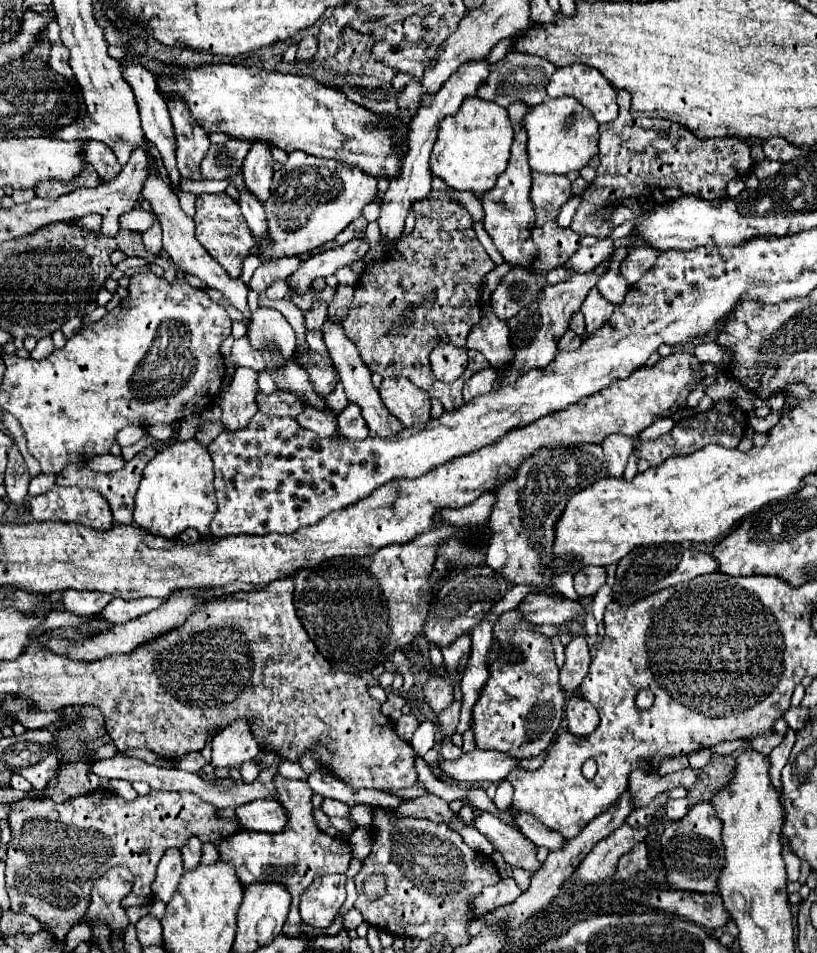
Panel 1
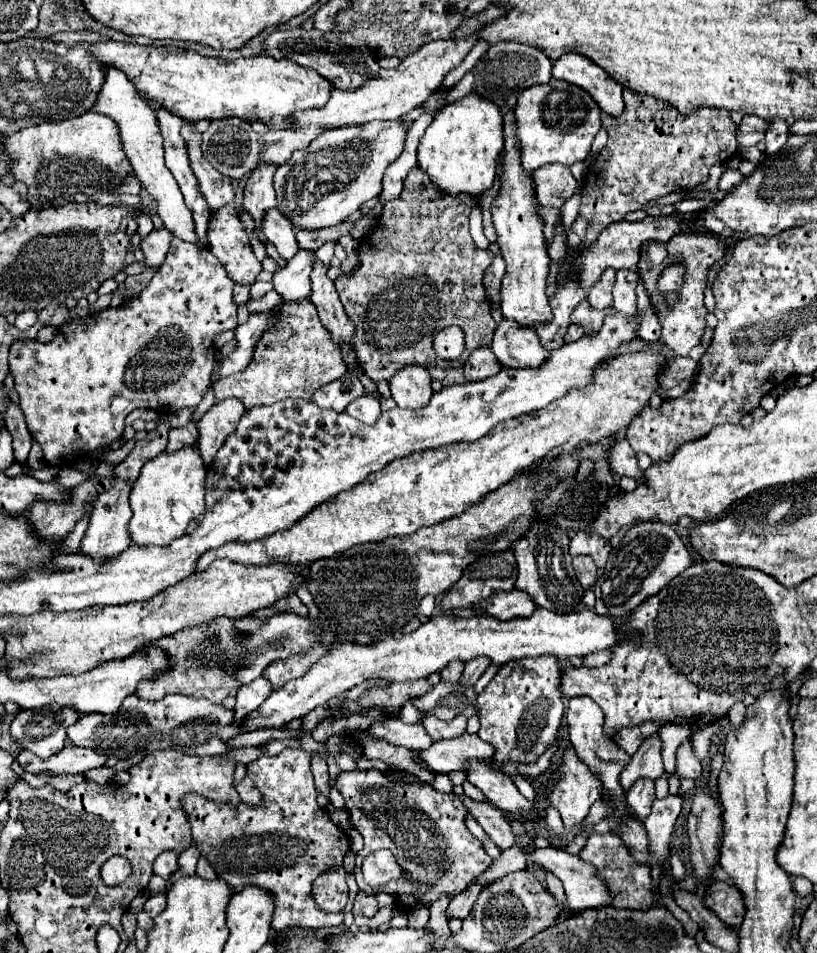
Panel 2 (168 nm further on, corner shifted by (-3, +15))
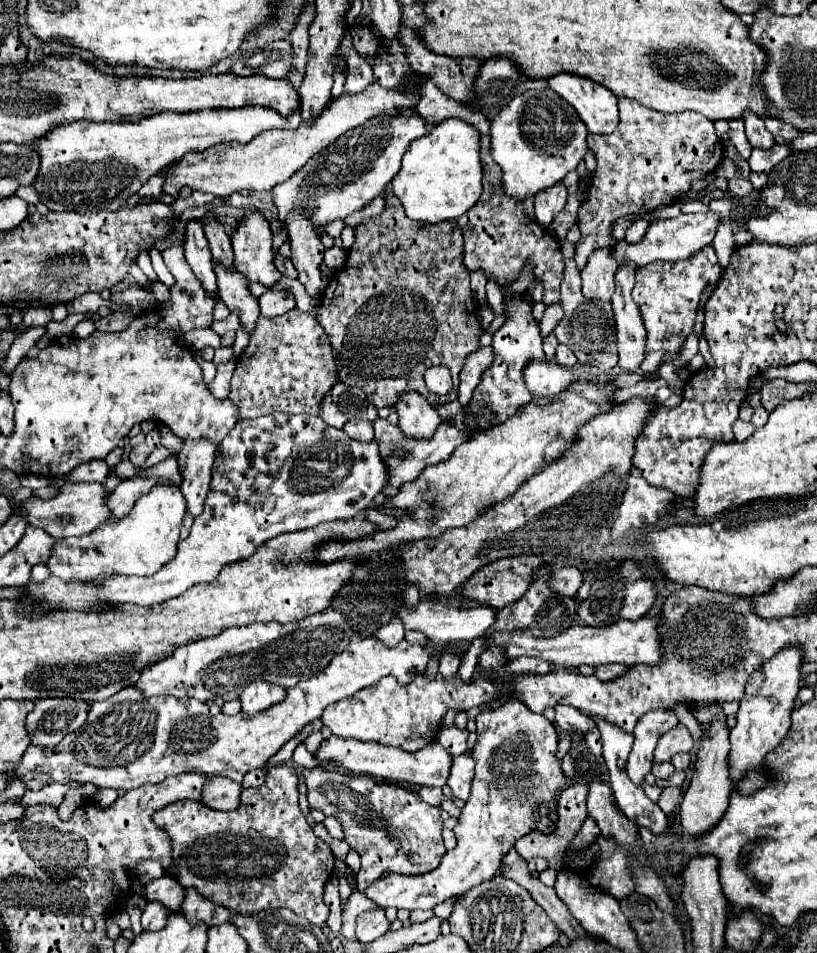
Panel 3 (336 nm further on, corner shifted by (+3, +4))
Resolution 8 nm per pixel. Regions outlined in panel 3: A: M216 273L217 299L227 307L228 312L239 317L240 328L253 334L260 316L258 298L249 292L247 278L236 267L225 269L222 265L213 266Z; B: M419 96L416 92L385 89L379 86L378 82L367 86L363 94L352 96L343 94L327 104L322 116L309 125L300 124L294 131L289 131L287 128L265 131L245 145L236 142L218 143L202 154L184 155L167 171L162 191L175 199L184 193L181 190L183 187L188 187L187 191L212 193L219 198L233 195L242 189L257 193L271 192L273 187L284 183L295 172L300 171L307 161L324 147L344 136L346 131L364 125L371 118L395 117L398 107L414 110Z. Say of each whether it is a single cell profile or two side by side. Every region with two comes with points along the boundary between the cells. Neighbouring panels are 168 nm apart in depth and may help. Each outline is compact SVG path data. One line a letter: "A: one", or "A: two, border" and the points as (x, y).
A: one
B: one

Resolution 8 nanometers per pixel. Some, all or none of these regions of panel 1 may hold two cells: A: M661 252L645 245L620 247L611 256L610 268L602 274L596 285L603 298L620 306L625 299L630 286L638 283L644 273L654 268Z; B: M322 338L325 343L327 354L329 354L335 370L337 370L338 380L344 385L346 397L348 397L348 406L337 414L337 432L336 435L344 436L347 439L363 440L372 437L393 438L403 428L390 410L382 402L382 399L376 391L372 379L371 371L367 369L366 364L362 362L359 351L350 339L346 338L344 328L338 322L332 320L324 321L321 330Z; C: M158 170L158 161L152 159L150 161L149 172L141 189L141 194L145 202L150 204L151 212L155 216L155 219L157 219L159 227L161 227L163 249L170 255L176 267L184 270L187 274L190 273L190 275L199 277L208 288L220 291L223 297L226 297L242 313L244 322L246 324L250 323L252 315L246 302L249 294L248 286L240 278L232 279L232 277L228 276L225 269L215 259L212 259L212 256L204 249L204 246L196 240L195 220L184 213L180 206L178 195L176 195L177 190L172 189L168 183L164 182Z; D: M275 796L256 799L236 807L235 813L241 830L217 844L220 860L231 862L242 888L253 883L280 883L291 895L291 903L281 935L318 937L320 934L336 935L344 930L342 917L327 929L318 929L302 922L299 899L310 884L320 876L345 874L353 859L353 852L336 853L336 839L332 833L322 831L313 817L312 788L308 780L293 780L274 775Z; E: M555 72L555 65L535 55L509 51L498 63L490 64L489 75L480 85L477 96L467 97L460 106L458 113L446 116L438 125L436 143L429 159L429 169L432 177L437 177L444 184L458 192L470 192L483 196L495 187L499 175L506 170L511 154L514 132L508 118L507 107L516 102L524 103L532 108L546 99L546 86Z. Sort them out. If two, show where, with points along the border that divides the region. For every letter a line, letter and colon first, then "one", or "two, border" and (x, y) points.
A: two, border (627, 248), (625, 256), (620, 261), (619, 270), (629, 286)
B: two, border (350, 402), (353, 402), (360, 409), (361, 417), (370, 435)
C: one
D: two, border (275, 797), (287, 817), (286, 823), (280, 830), (263, 832), (241, 828)
E: two, border (476, 96), (495, 102), (506, 109)

